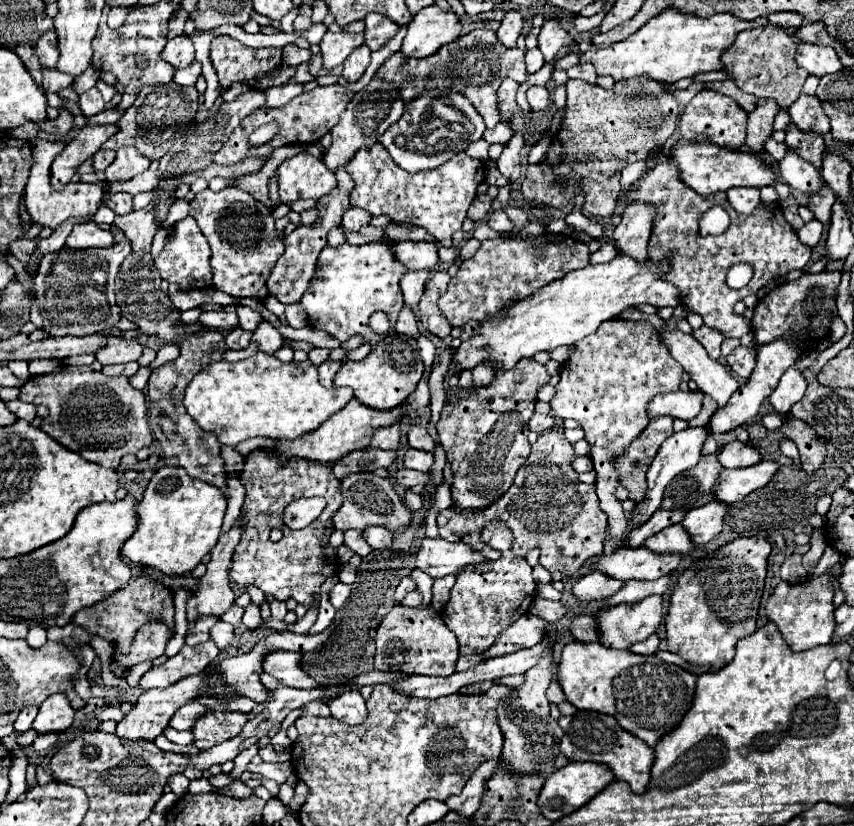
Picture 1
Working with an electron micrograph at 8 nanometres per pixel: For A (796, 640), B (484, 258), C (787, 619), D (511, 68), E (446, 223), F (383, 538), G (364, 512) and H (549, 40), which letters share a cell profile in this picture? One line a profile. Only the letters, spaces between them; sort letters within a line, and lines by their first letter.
A C
B
D
E
F
G
H

